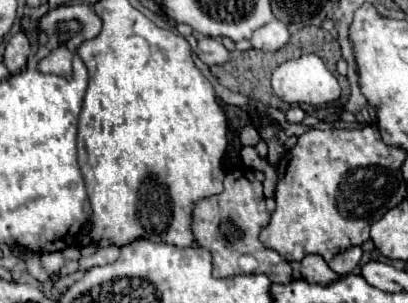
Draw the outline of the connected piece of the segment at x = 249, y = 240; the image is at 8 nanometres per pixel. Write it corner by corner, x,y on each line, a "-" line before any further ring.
251,169
233,171
225,177
223,193
197,201
193,209
193,237
195,241
213,255
213,275
233,277
241,273
239,257
243,253
253,253
259,261
257,273
265,273
273,283
287,285
293,281
291,265
279,253
265,249
259,241
261,229
269,223
269,213
265,209
263,185
255,179

